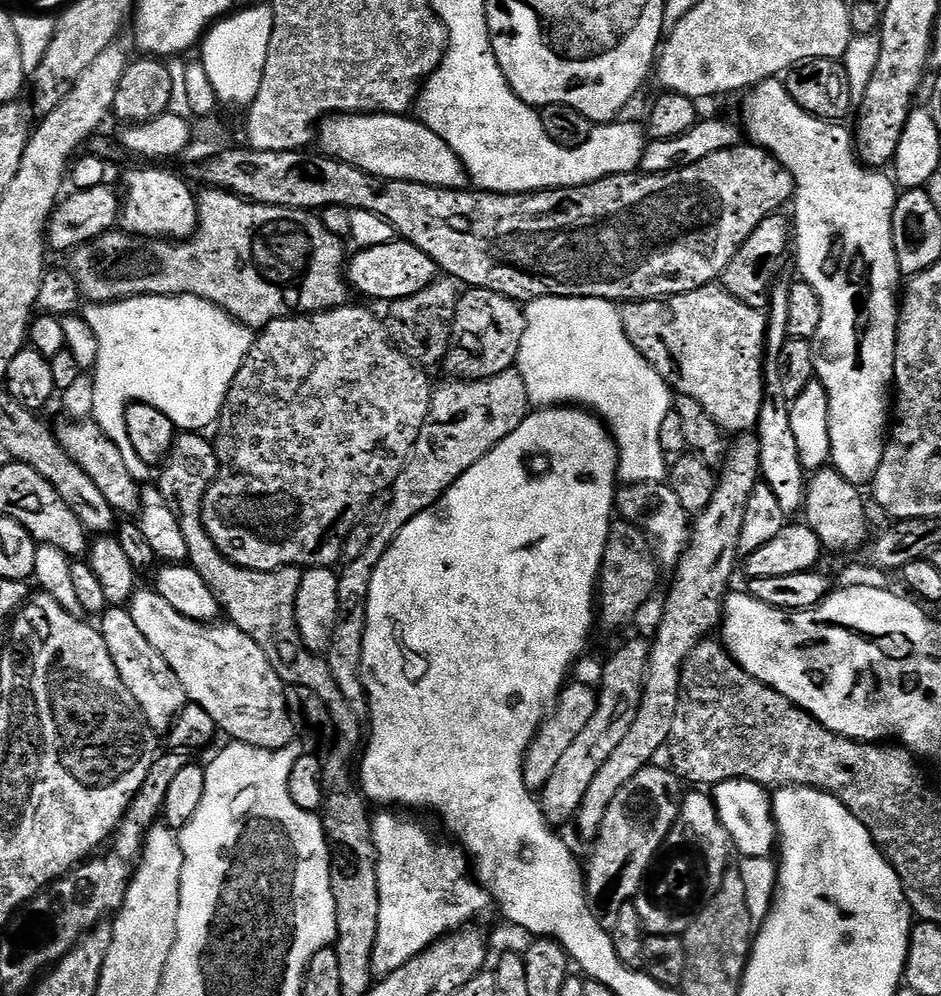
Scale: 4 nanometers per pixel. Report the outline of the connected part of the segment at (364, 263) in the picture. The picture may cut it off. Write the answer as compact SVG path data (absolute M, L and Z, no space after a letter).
M395 238L388 244L370 246L357 252L353 260L351 257L347 261L346 279L355 291L357 288L362 295L369 296L372 300L401 300L418 294L418 290L426 290L426 286L436 283L438 279L438 269L434 261L408 240Z

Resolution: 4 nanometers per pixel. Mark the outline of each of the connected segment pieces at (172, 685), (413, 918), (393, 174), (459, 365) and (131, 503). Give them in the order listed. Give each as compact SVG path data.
M109 607L99 617L98 627L106 642L106 650L110 650L110 658L114 658L114 666L118 666L118 674L122 682L126 682L126 690L134 694L134 702L142 710L146 722L157 734L167 734L176 720L176 715L189 703L186 690L182 690L182 682L178 682L178 674L166 666L166 658L146 642L146 634L138 630L131 611L127 607Z
M380 810L372 818L378 870L378 936L374 938L372 970L380 978L406 966L435 940L471 925L475 916L494 904L488 889L470 871L463 847L439 844L418 821L404 816Z
M333 114L319 125L318 144L319 140L319 151L323 155L346 162L366 174L457 190L463 189L470 180L458 154L454 154L434 130L420 123L419 119L404 114Z
M468 288L457 299L452 337L442 368L458 380L485 380L509 371L518 358L522 334L526 334L524 308L508 296L485 288Z
M91 419L65 423L55 425L54 428L56 440L62 446L62 450L66 450L66 454L70 454L70 458L74 458L74 462L82 466L82 470L86 470L90 482L94 482L94 486L102 490L106 502L117 514L139 513L141 485L132 480L129 471L126 470L125 459L112 441L111 435L106 434L105 429Z

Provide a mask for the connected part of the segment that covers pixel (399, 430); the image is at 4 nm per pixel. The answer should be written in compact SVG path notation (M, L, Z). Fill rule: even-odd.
M352 307L331 308L328 312L309 312L270 322L253 339L244 365L238 370L230 386L224 408L220 411L218 427L215 429L217 432L216 436L214 435L214 443L218 470L208 493L204 495L202 522L206 526L206 534L210 534L214 546L225 558L246 570L276 572L279 568L307 570L339 565L350 530L368 512L371 500L376 496L385 495L391 489L418 442L418 434L432 405L434 384L428 381L428 376L424 373L427 371L417 361L399 352L396 345L388 339L388 329L381 317L379 320L368 308Z

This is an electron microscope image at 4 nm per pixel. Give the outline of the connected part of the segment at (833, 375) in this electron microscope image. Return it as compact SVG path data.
M783 79L763 80L747 89L744 98L742 128L747 139L757 148L765 148L774 159L782 162L796 183L794 256L796 252L796 264L804 275L801 276L803 283L814 286L814 294L818 294L822 302L822 326L818 326L814 347L816 379L828 392L830 406L830 464L850 483L868 486L878 474L886 443L886 429L890 424L896 324L900 320L898 293L902 288L902 273L892 241L892 211L896 205L898 188L887 171L861 166L853 133L849 129L847 132L843 123L823 120L802 110L802 106L790 98Z

